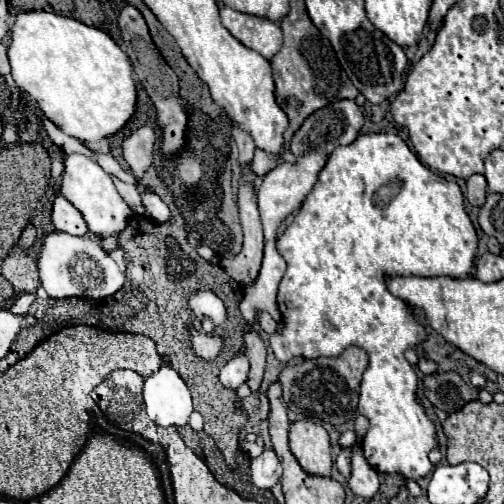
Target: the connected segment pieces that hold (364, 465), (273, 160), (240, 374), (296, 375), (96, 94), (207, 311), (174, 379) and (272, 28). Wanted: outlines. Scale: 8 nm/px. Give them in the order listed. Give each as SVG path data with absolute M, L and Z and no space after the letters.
M352 444L348 446L350 450L350 466L352 466L352 472L348 476L348 486L350 490L356 494L356 496L362 496L362 498L372 498L376 492L378 492L378 474L376 470L368 464L368 460L364 458L362 454L362 448L360 444Z
M256 148L254 160L252 160L252 164L250 164L250 170L252 170L254 174L258 174L258 176L264 176L264 174L266 174L268 170L272 170L276 164L278 164L278 158L276 158L276 156L266 154L266 152L262 152L262 150Z
M238 354L238 358L232 358L220 370L218 378L226 388L236 390L240 384L246 382L246 374L248 374L248 360L244 358L244 354Z
M358 346L346 348L340 356L332 356L332 358L320 356L312 360L306 358L296 364L286 364L286 368L280 372L282 400L298 416L322 420L334 426L346 424L348 420L356 418L358 388L366 366L368 366L368 356Z
M20 12L12 28L8 58L16 84L62 132L84 144L116 134L136 112L132 64L102 28L54 12Z
M196 292L188 300L188 304L190 304L194 316L200 320L202 330L206 334L212 334L214 328L224 324L224 320L226 320L226 308L214 292Z
M160 366L152 376L144 378L144 404L148 418L158 426L184 426L192 414L190 390L172 366Z
M224 6L220 10L222 24L230 30L230 34L240 40L246 48L260 52L264 58L272 58L282 46L282 30L276 22L252 14L244 14Z

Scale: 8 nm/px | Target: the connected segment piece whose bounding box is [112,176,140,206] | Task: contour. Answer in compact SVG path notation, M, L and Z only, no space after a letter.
M112 176L112 180L114 180L114 186L118 188L120 196L122 196L130 206L140 204L140 194L138 194L138 190L136 190L136 186L134 186L134 184L126 184L126 182L118 180L116 176Z

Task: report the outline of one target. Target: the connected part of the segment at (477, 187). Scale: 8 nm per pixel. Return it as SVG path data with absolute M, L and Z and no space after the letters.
M472 174L468 180L466 180L466 198L470 204L474 206L482 206L484 204L484 198L486 198L486 178L482 174Z

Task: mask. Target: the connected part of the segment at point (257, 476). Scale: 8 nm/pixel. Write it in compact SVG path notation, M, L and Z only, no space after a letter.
M264 448L264 452L252 460L252 480L258 488L270 490L282 476L280 460L274 452L274 448Z

